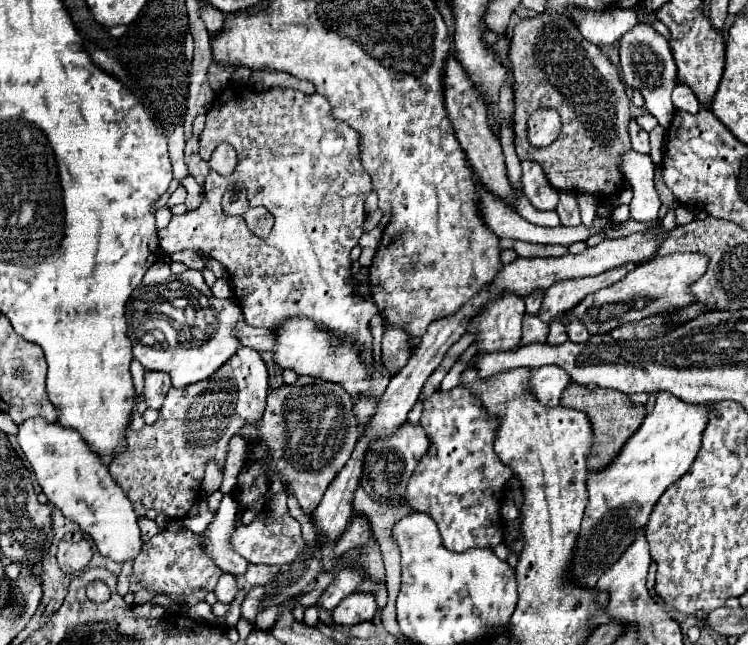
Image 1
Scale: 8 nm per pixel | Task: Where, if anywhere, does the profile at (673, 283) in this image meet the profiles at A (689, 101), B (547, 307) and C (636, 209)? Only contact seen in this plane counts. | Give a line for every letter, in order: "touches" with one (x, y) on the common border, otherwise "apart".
A: apart
B: touches (596, 292)
C: apart

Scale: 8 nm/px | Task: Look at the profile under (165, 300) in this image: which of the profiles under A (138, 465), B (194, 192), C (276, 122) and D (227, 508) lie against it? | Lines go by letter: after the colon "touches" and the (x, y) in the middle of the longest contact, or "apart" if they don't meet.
A: touches (211, 374)
B: apart
C: touches (238, 304)
D: apart

